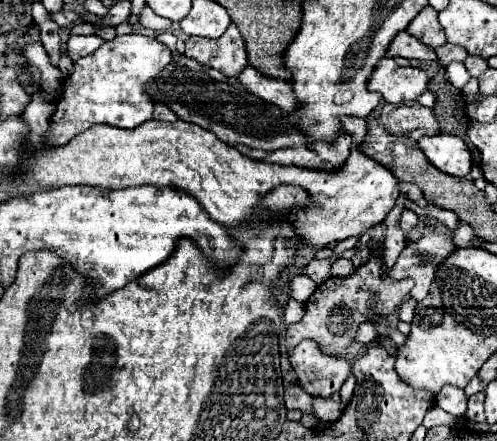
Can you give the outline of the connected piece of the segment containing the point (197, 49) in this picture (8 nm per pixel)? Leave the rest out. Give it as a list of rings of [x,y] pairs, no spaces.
[[[231,24],[225,30],[225,34],[219,36],[217,40],[189,36],[185,46],[187,46],[185,56],[195,58],[197,62],[219,70],[229,78],[235,78],[241,72],[241,68],[247,64],[245,42],[235,24]]]

